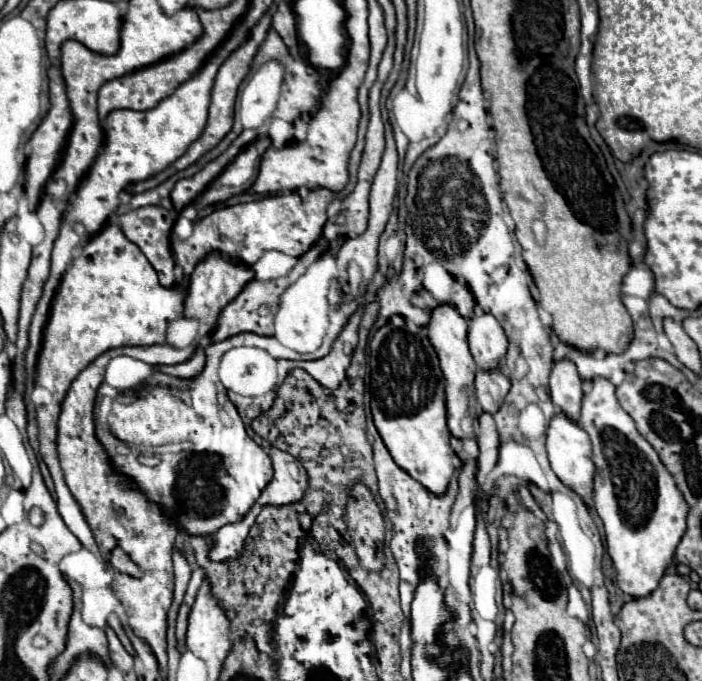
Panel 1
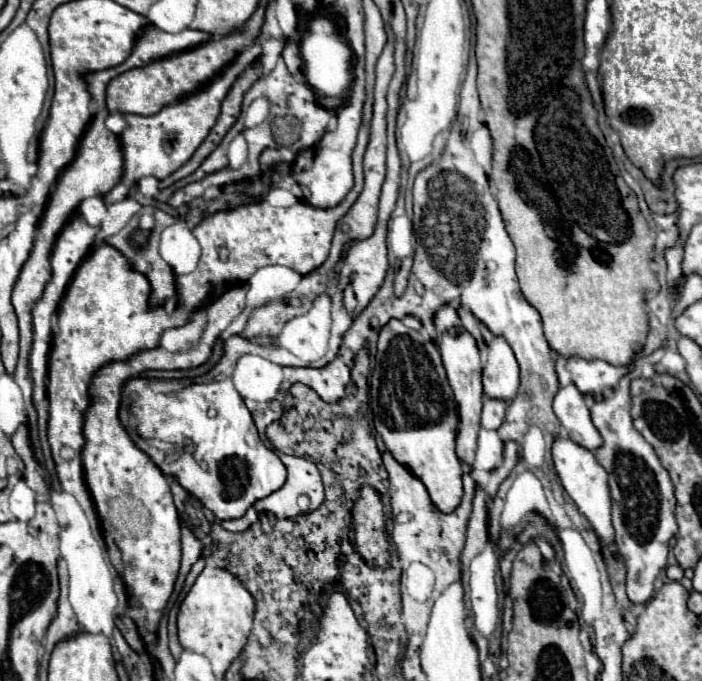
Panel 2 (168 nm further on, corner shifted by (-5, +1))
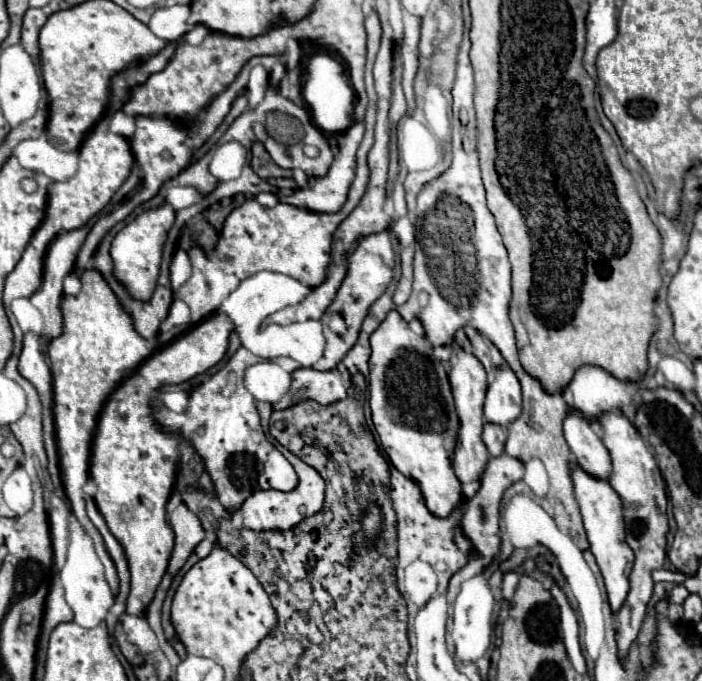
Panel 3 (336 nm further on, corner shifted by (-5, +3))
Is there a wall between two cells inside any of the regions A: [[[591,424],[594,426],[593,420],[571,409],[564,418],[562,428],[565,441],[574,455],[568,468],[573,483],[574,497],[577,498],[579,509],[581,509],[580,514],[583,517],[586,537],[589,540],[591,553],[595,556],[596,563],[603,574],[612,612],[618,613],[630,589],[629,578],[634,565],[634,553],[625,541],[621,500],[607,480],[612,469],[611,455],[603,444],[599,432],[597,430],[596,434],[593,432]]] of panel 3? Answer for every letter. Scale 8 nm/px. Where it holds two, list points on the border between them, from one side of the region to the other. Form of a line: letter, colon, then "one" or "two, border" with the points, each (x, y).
A: two, border (573, 460), (596, 478), (606, 479)

